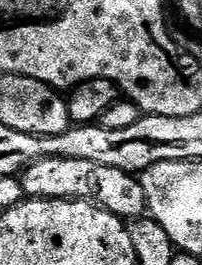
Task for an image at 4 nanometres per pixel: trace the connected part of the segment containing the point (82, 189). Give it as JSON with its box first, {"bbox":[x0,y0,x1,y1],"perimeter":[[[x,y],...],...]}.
{"bbox":[18,156,148,222],"perimeter":[[[47,156],[24,169],[18,179],[25,197],[33,200],[89,200],[125,222],[143,217],[148,212],[146,190],[142,190],[139,179],[114,166],[98,166],[98,162],[78,158]]]}

